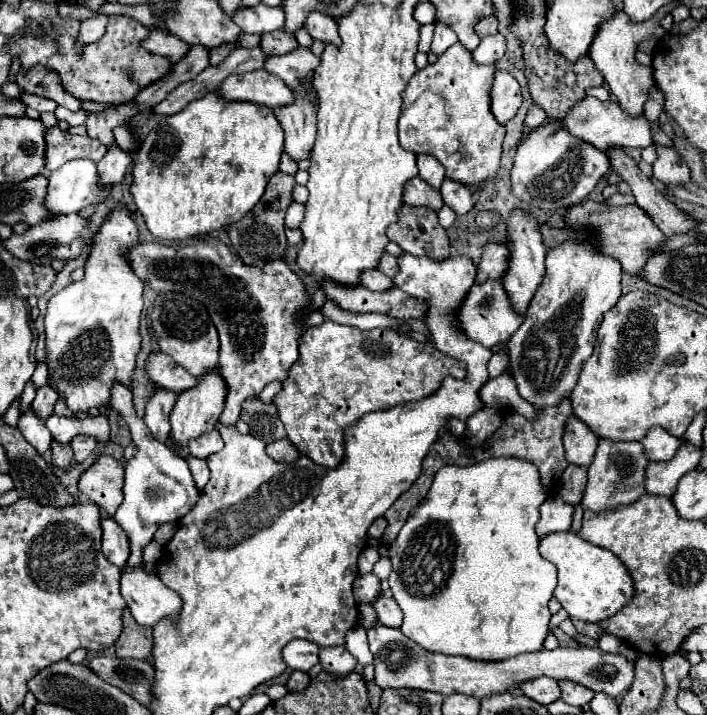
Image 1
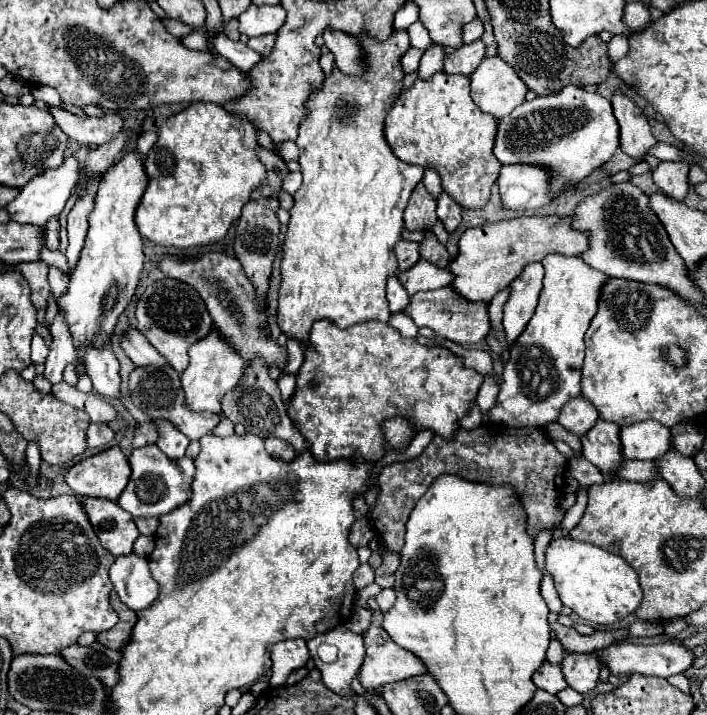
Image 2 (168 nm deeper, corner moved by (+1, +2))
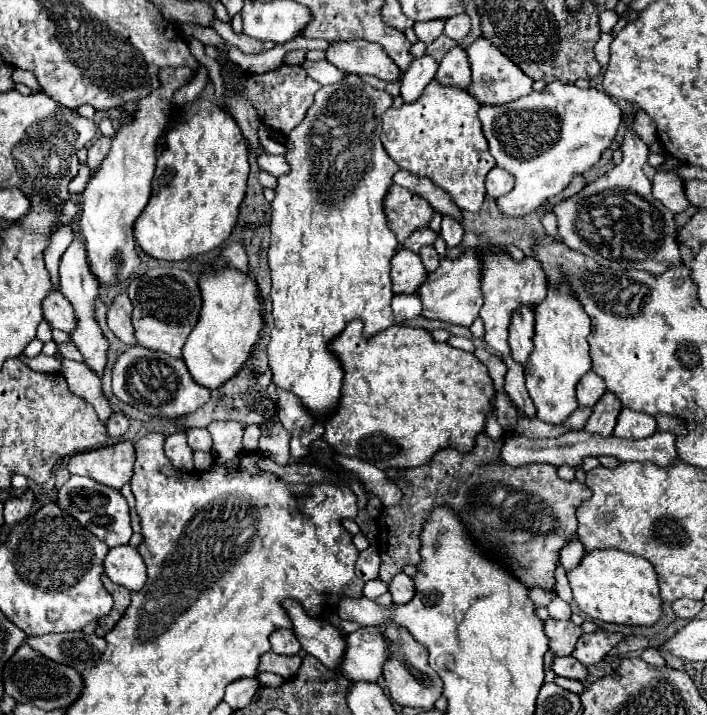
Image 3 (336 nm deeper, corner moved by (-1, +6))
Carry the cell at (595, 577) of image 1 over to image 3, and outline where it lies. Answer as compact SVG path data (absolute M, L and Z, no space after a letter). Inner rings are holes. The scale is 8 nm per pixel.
M604 548L584 554L580 564L566 572L578 608L598 622L652 626L660 618L662 600L658 596L658 582L652 564L640 556Z

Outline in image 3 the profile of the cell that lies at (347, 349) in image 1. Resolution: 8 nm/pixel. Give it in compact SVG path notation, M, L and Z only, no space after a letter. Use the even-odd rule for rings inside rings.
M362 320L348 322L346 328L328 342L328 352L344 370L338 406L322 420L322 438L334 448L334 452L342 456L356 456L380 470L422 466L442 448L470 452L474 448L476 434L484 430L486 414L492 406L492 398L496 396L488 368L472 352L434 342L424 328L398 324L370 338L362 336L362 328Z

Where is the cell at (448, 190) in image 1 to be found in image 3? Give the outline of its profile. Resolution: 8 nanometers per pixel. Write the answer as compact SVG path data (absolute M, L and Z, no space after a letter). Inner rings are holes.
M444 214L444 216L442 216L442 230L440 230L440 236L446 240L446 244L448 244L448 246L460 244L462 234L464 234L464 226L462 226L454 216Z

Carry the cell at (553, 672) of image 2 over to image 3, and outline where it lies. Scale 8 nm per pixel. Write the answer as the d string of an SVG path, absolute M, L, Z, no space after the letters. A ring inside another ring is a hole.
M564 656L564 658L556 658L552 662L552 670L556 676L562 676L562 678L572 678L572 680L584 680L588 670L572 656Z

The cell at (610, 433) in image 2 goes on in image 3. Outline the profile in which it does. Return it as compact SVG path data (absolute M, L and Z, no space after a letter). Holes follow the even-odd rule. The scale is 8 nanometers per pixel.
M606 392L598 400L596 408L592 410L592 416L588 418L584 430L594 436L612 436L620 410L622 410L622 406L620 406L618 398L612 392Z

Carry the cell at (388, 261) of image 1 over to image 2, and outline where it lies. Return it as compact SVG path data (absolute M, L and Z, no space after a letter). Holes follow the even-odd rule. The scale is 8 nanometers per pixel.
M402 240L402 242L398 242L398 248L396 248L398 268L400 268L400 270L412 268L412 266L418 262L418 258L420 258L418 250L420 250L418 242L410 242L410 240Z

